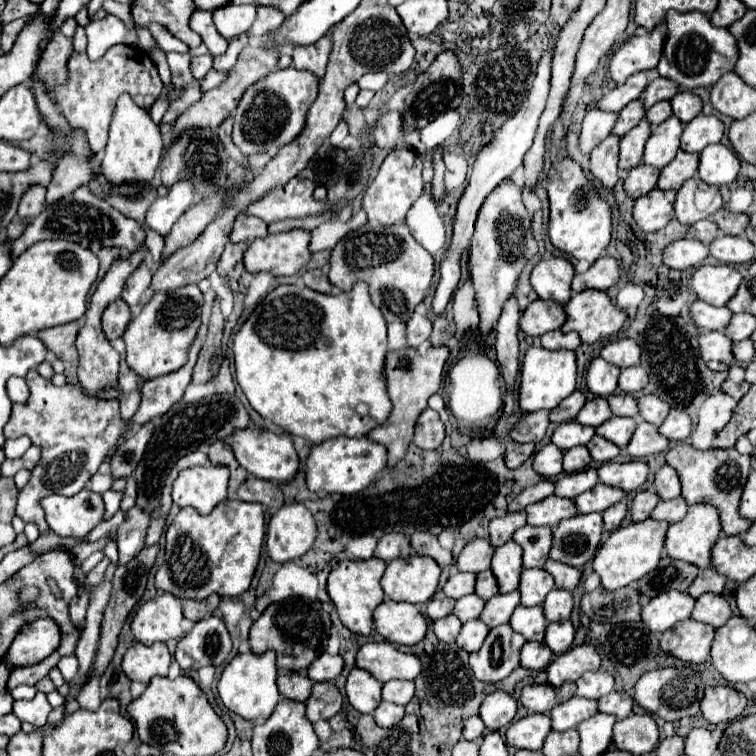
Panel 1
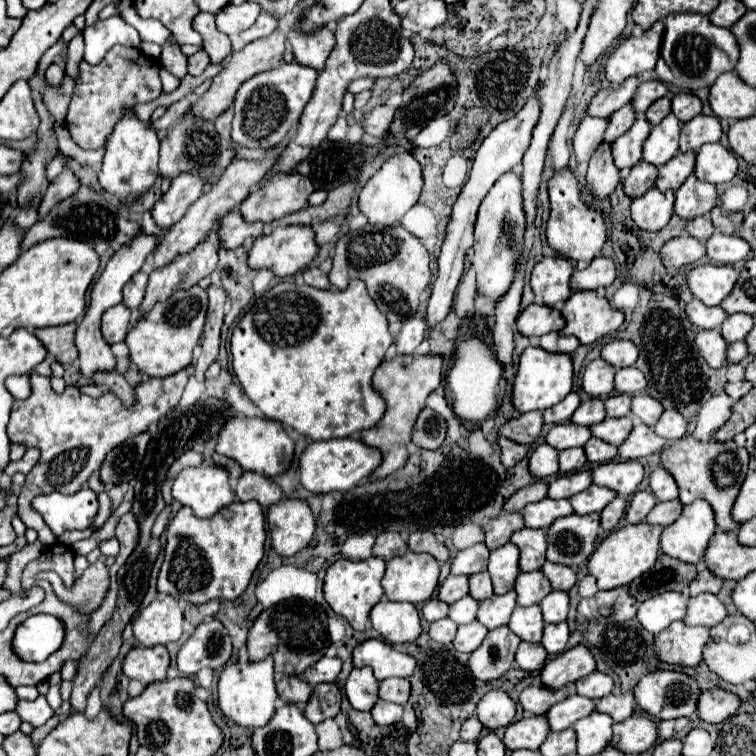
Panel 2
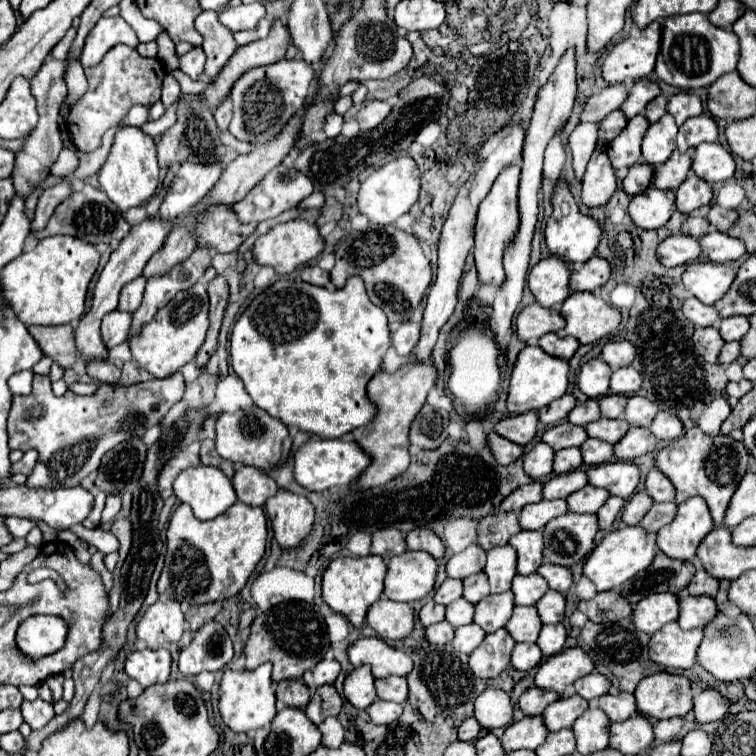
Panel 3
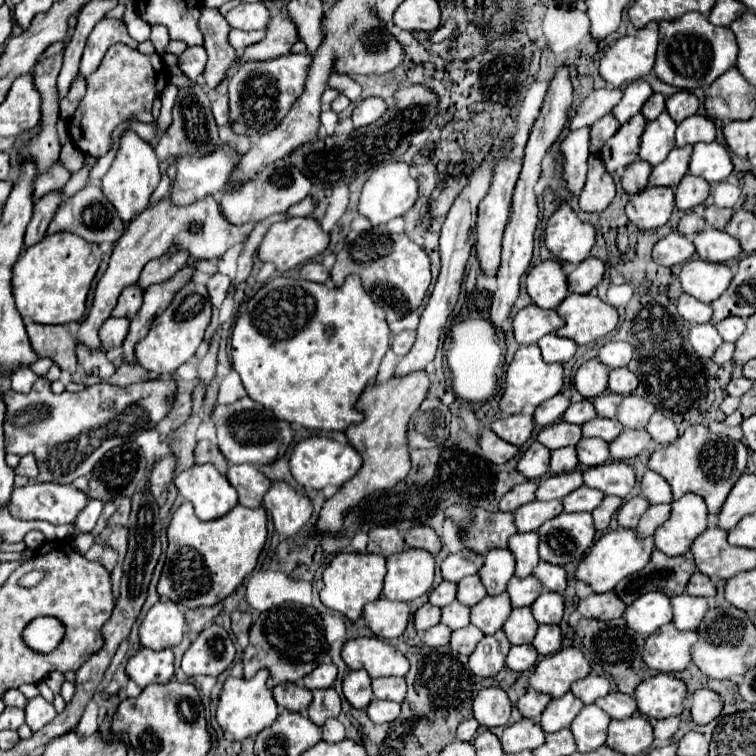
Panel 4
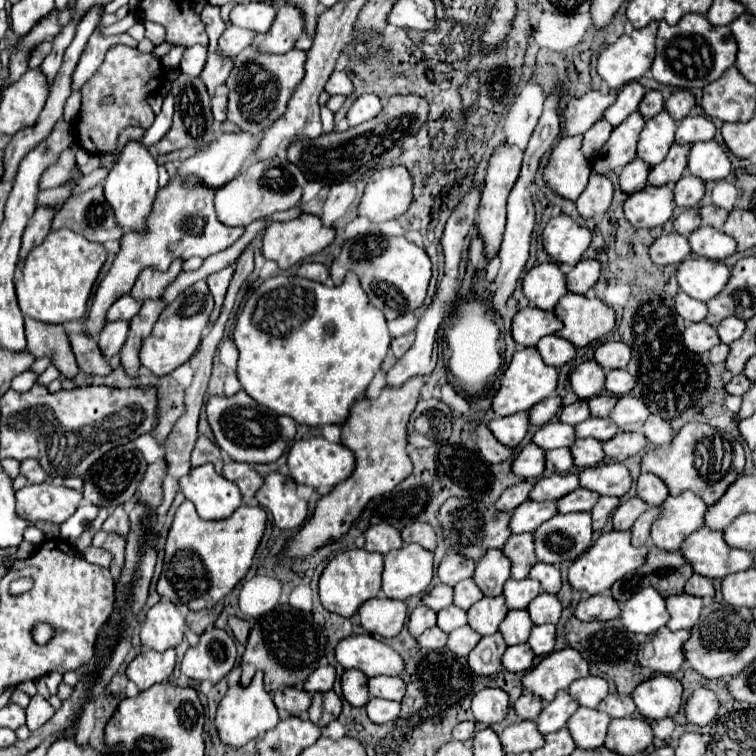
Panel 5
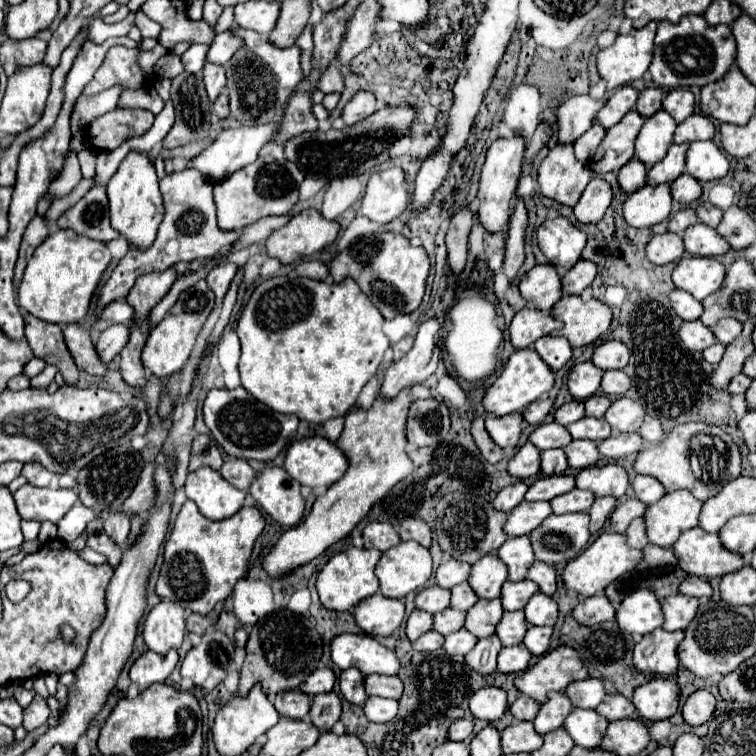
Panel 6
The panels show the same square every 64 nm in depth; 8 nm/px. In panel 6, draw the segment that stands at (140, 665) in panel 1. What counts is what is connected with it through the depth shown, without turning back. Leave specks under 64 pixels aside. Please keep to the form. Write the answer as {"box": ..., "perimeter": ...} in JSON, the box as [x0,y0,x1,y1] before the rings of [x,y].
{"box":[130,650,178,692],"perimeter":[[[170,650],[166,654],[156,654],[156,652],[146,652],[142,654],[130,668],[130,678],[132,682],[138,684],[140,692],[146,690],[154,682],[164,682],[170,672],[178,664],[178,652]]]}

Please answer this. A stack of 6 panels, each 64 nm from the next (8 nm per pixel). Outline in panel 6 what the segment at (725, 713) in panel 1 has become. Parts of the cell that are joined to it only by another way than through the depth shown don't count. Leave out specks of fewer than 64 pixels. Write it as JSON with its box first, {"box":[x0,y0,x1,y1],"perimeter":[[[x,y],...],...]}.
{"box":[682,690,716,726],"perimeter":[[[698,690],[698,692],[690,694],[684,708],[682,708],[684,722],[690,726],[700,726],[700,724],[708,722],[712,718],[714,706],[716,706],[716,700],[710,692]]]}

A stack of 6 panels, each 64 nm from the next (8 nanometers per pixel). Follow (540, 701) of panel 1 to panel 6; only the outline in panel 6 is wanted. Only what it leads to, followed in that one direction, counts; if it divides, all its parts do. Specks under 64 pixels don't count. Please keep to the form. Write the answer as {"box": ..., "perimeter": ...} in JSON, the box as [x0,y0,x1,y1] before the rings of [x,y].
{"box":[510,694,540,720],"perimeter":[[[520,694],[518,700],[510,706],[510,714],[512,714],[516,720],[534,720],[538,708],[540,708],[540,706],[538,706],[532,698]]]}

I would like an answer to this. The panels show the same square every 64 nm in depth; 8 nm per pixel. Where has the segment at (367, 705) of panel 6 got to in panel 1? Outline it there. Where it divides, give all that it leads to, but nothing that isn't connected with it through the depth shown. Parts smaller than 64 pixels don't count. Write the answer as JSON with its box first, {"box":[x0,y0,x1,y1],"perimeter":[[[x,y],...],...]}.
{"box":[374,702,404,728],"perimeter":[[[380,702],[380,706],[374,710],[374,720],[382,728],[396,726],[404,716],[404,706],[396,706],[392,702]]]}

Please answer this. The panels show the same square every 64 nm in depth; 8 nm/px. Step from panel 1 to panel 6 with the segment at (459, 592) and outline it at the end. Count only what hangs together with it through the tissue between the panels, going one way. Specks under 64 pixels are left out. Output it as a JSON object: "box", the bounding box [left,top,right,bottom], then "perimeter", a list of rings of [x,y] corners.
{"box":[414,586,450,614],"perimeter":[[[428,586],[420,592],[416,592],[416,598],[414,598],[414,606],[418,610],[424,610],[424,612],[430,612],[430,614],[436,614],[436,612],[442,612],[444,608],[448,608],[450,600],[450,590],[444,590],[440,586]]]}

